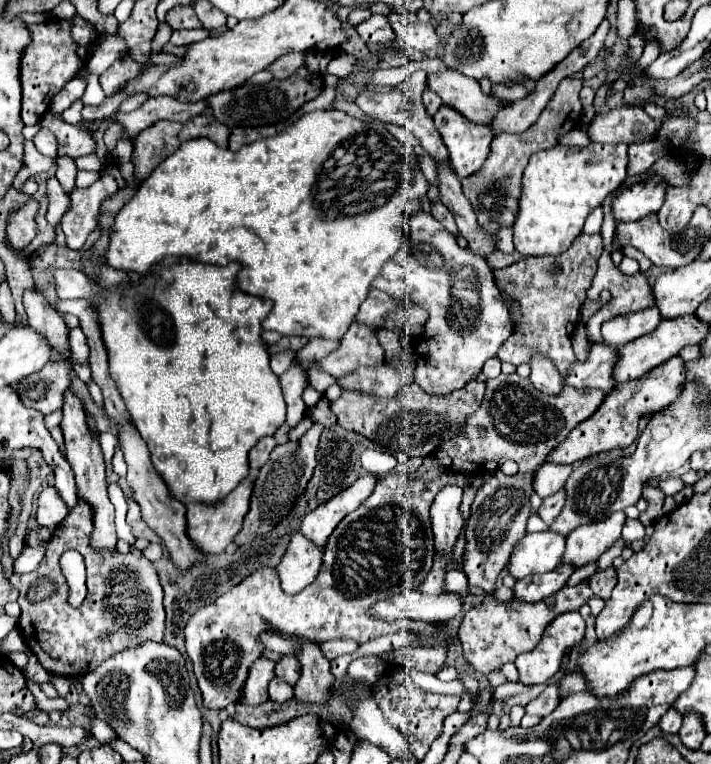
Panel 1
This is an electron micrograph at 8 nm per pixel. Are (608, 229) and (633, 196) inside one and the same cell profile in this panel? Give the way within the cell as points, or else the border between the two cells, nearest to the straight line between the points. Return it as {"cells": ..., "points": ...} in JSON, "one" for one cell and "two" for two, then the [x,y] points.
{"cells":"two","points":[[617,224],[612,215],[612,201],[622,191],[626,191],[628,187],[634,185],[634,183],[642,182]]}

